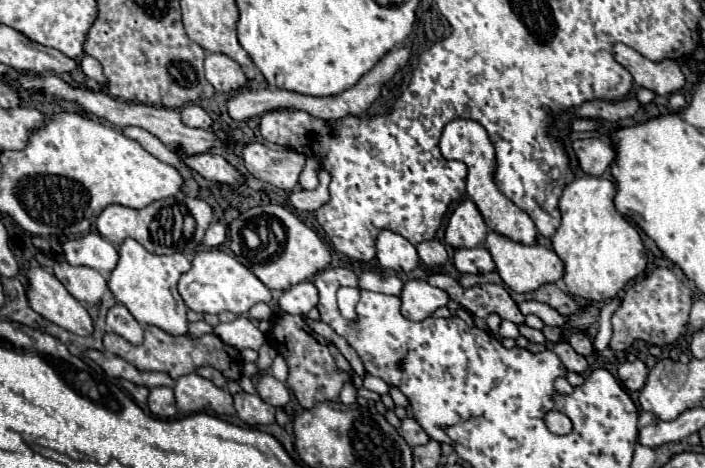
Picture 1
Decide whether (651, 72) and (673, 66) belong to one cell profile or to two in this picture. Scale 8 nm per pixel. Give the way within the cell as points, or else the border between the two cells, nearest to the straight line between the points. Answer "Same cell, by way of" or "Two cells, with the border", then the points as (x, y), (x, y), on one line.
Same cell, by way of (662, 76)

